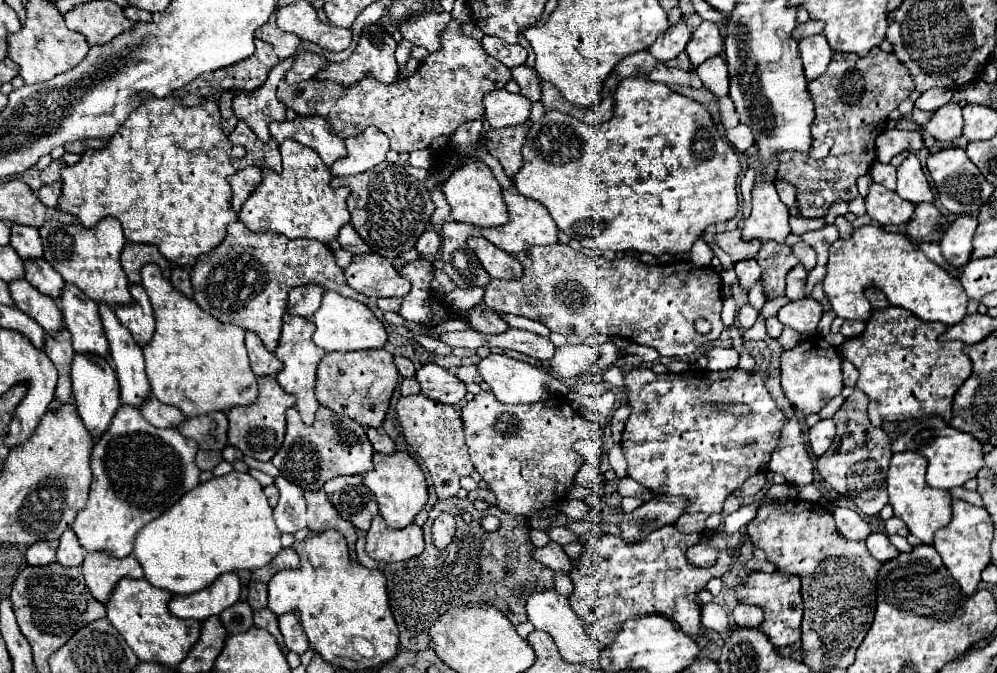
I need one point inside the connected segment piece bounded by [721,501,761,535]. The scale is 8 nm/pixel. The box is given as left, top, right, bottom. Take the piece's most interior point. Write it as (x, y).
(736, 521)

